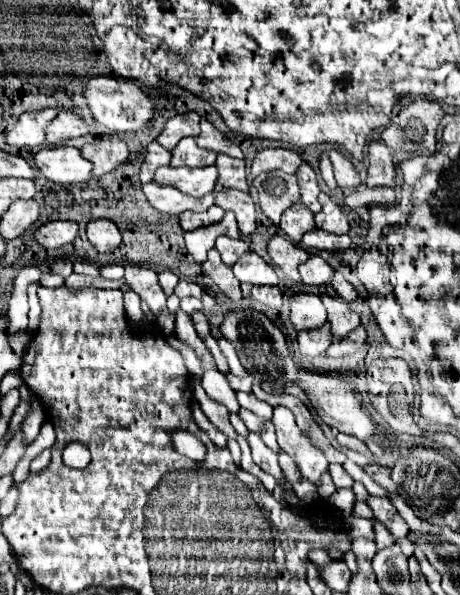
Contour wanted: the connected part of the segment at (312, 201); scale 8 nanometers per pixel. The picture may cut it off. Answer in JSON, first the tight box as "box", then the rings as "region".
{"box":[297,164,321,212],"region":[[[301,164],[301,168],[297,170],[297,180],[301,186],[301,202],[311,210],[311,212],[319,212],[321,204],[317,200],[319,194],[319,184],[317,184],[317,174],[309,164]]]}

